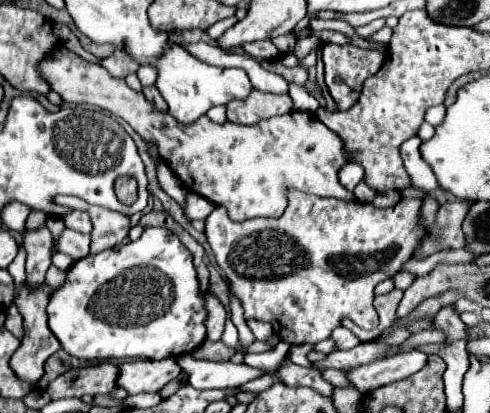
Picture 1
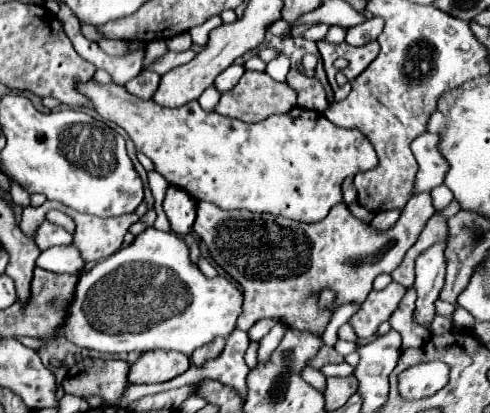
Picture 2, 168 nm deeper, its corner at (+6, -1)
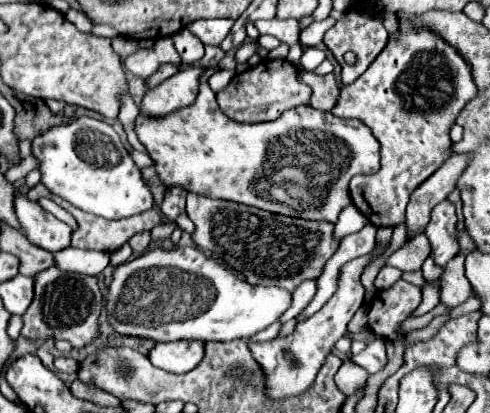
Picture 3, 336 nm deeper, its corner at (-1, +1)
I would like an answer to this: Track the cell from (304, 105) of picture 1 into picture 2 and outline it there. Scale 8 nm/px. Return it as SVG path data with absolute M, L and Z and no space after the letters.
M277 56L275 60L271 60L271 64L267 64L267 74L277 82L285 82L287 72L289 72L289 58L287 56Z

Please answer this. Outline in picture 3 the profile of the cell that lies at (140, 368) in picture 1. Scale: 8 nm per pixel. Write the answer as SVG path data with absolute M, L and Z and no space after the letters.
M178 340L160 342L150 350L150 362L166 372L184 374L194 370L204 356L204 342L198 340Z

